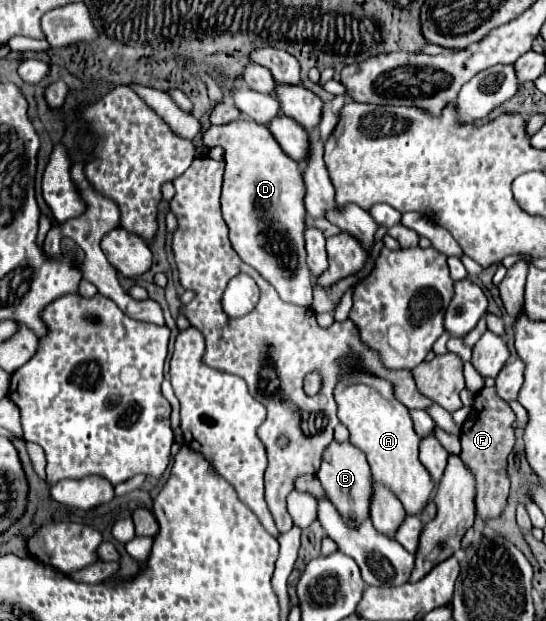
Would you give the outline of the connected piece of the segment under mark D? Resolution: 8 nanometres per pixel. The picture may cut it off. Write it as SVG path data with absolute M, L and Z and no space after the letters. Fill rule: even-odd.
M236 120L224 126L210 126L202 134L206 148L222 146L226 172L222 186L222 214L230 228L230 242L242 262L252 266L270 282L282 300L310 308L312 278L306 270L304 250L304 182L298 162L278 150L270 130L254 120ZM284 242L284 244L276 244Z

